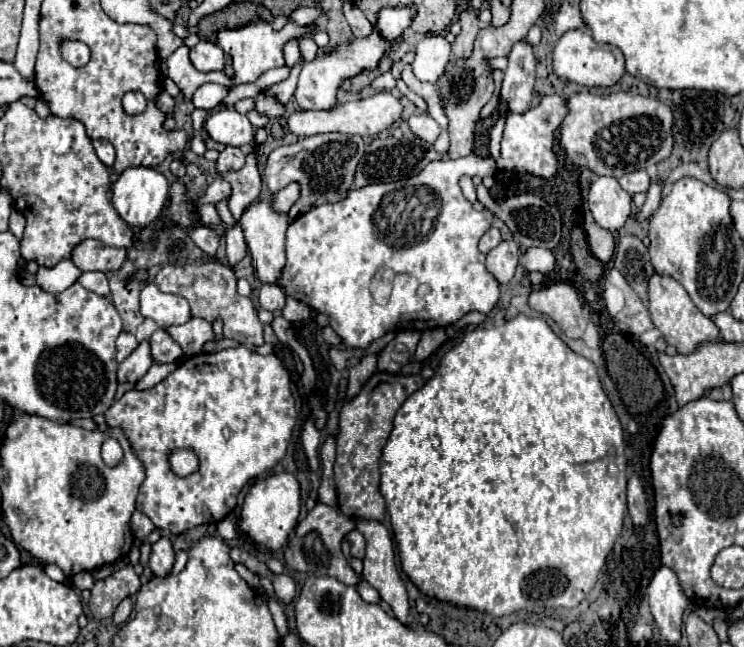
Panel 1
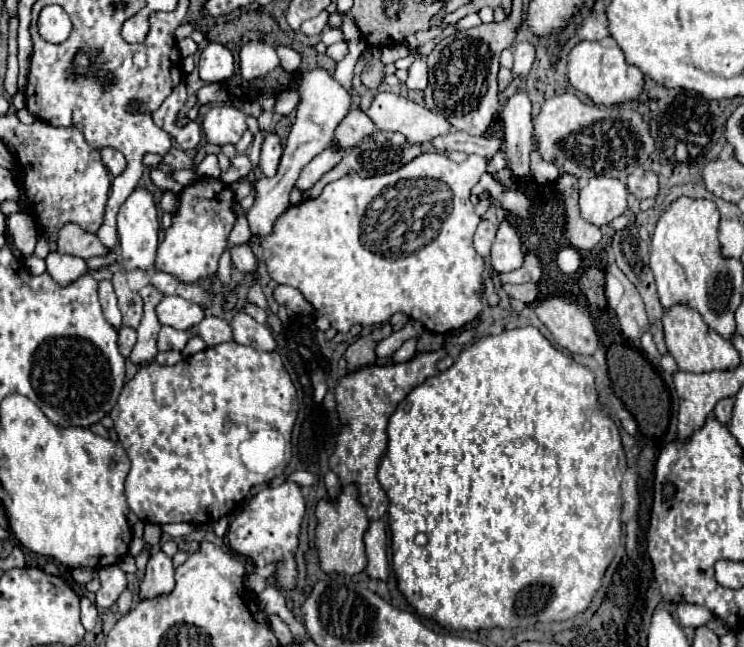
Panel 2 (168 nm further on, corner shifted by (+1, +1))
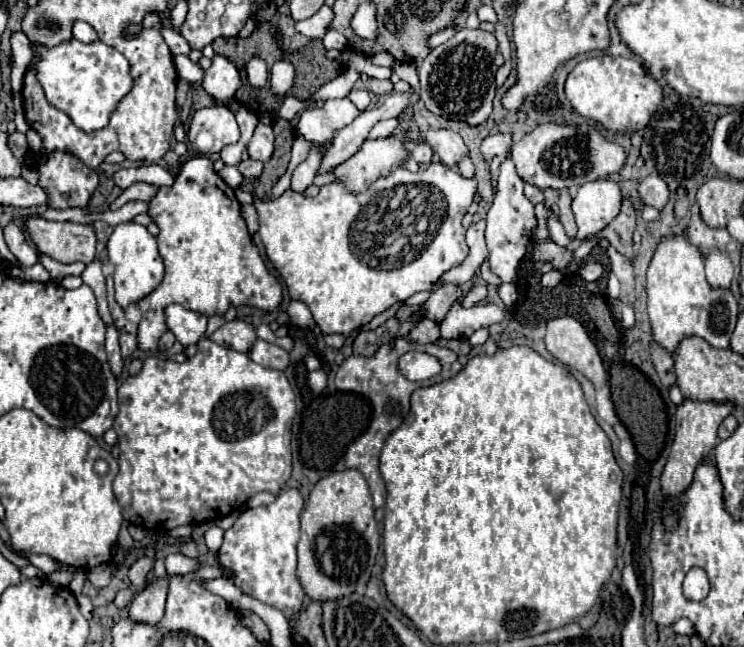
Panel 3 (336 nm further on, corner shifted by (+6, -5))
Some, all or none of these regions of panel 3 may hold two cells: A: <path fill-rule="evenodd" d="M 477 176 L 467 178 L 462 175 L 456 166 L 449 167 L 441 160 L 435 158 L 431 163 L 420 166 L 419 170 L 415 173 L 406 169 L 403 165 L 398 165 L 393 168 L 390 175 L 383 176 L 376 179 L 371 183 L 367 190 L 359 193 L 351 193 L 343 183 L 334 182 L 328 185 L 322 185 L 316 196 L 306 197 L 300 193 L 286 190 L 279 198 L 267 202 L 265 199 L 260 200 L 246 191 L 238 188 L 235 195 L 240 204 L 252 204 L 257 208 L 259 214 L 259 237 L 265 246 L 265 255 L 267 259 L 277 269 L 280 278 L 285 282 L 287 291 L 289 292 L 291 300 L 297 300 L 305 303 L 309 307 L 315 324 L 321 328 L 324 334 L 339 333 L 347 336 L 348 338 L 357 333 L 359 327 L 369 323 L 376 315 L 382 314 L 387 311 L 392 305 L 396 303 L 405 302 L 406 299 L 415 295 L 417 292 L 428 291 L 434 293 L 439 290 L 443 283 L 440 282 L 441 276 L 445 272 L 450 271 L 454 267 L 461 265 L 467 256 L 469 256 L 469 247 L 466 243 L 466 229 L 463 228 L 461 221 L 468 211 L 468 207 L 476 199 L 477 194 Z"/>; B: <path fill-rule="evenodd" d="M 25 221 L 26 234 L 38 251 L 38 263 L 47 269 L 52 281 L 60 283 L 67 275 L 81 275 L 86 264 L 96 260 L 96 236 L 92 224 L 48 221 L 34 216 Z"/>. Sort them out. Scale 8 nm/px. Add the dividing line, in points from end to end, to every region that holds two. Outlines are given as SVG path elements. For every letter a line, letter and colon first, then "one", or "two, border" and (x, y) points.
A: one
B: two, border (38, 252), (40, 251), (60, 262), (79, 261), (85, 264)

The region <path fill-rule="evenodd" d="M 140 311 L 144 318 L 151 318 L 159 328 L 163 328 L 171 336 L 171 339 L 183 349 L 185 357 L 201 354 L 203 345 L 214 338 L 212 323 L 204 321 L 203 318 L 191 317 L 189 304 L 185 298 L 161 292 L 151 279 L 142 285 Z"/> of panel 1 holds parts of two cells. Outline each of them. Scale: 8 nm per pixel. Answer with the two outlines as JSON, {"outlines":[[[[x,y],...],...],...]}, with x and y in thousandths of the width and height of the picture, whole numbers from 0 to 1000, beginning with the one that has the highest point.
{"outlines":[[[[203,431],[191,440],[188,481],[194,491],[207,495],[214,507],[249,501],[257,491],[249,461],[216,451]]],[[[257,490],[249,501],[223,504],[219,510],[246,539],[249,552],[270,547],[273,533],[288,522],[285,499],[273,491]]]]}

